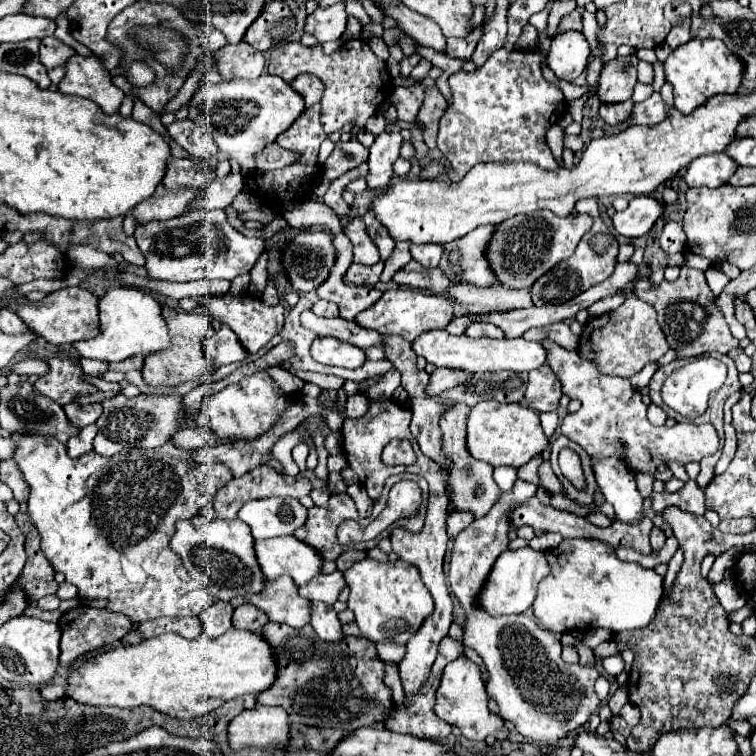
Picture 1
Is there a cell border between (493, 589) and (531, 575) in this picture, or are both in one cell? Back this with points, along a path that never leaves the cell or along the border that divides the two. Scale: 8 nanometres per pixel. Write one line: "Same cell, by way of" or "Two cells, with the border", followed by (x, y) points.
Same cell, by way of (512, 585)

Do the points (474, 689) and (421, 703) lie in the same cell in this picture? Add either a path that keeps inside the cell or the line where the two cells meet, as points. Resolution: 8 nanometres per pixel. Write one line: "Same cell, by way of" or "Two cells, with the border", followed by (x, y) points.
Two cells, with the border (452, 726), (439, 719), (433, 711), (433, 707), (443, 669), (451, 661), (464, 655)

